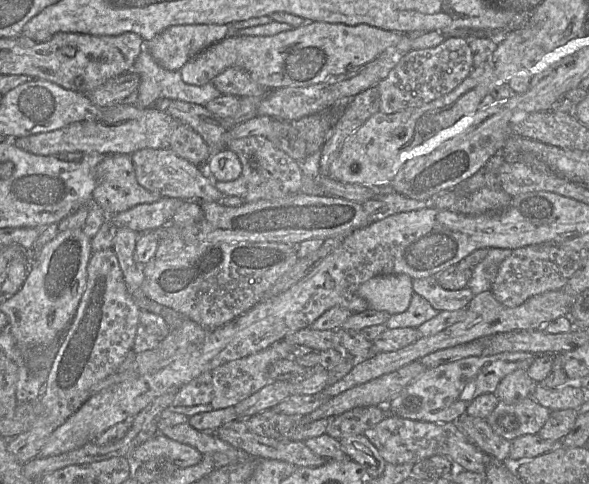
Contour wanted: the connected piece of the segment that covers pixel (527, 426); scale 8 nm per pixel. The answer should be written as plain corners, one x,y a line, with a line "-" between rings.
530,398
512,404
499,401
485,421
497,435
510,441
525,434
538,435
550,412

